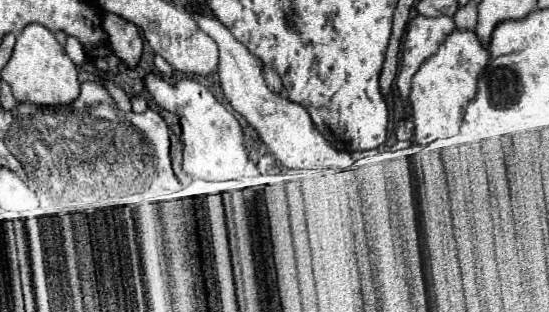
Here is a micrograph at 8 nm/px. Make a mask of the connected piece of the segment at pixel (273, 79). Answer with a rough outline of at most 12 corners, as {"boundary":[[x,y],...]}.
{"boundary":[[263,68],[267,86],[273,92],[283,90],[283,82],[273,68]]}

